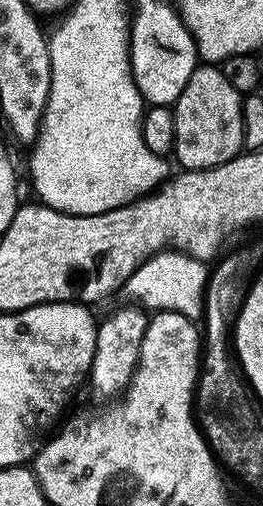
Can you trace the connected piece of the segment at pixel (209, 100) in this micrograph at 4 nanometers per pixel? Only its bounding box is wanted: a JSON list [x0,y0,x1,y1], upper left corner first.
[173,65,244,171]

